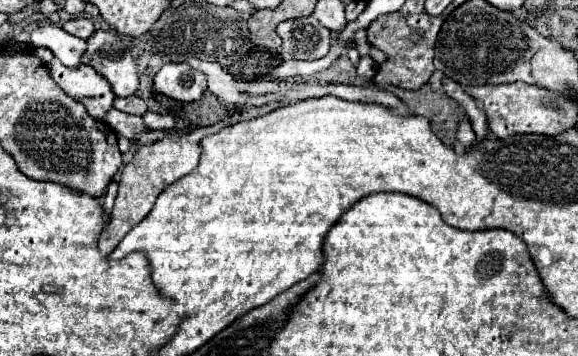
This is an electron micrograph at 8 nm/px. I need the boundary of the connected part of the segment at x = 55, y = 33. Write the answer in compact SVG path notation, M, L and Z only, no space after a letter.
M52 23L34 27L32 35L30 35L30 43L34 47L50 49L54 53L54 57L58 57L66 67L80 65L80 57L86 47L84 39L74 37L74 35L66 33L62 27L56 27Z

